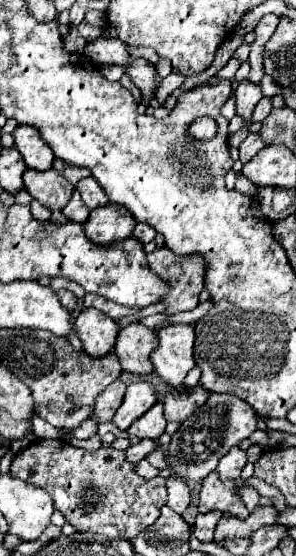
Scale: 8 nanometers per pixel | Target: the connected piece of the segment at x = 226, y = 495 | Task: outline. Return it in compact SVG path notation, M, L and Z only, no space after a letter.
M216 472L206 476L202 480L202 490L200 490L200 512L210 512L210 510L228 510L236 518L246 518L248 508L242 502L242 496L236 490L236 484L232 480L222 482Z

